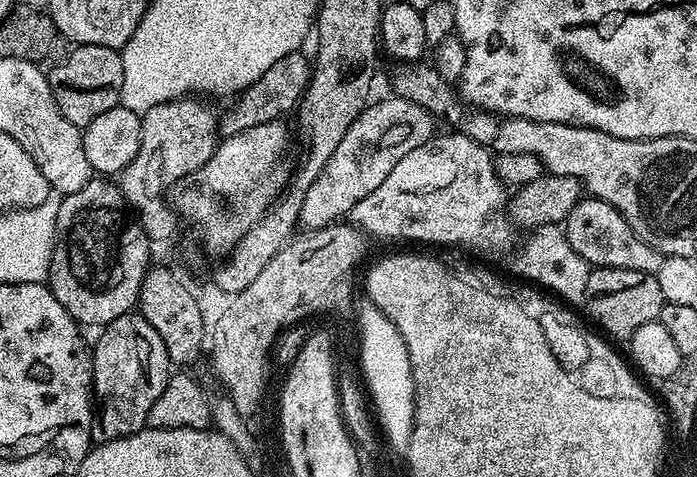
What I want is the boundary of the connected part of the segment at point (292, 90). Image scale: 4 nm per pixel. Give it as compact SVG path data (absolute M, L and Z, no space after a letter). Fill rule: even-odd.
M303 51L286 54L286 58L274 62L274 66L270 66L270 70L266 70L266 74L258 78L258 82L254 82L249 88L239 93L234 100L236 105L226 109L219 117L219 135L221 137L236 136L239 132L250 130L255 124L265 124L271 120L287 117L287 112L291 108L293 111L299 105L304 92L308 89L310 60L309 57L307 60L304 55Z

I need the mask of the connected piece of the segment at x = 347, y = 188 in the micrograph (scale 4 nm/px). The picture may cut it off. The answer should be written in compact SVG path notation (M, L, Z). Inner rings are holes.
M388 94L377 104L376 101L369 103L364 112L358 114L350 130L346 130L346 138L338 142L338 150L330 154L330 162L326 162L322 174L318 174L310 190L306 190L299 227L304 230L326 228L347 217L348 211L362 202L370 190L378 190L378 186L382 186L382 178L386 178L386 174L390 174L390 170L394 170L394 166L398 166L410 150L432 139L432 123L432 113L395 94Z

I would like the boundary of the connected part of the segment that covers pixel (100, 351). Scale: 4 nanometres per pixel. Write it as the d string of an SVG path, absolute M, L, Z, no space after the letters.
M133 310L114 318L114 322L103 325L99 329L100 337L91 345L92 353L92 391L94 393L94 419L92 422L92 439L96 444L114 442L118 438L126 438L146 427L148 415L158 399L158 394L166 390L166 382L174 365L166 354L166 346L162 346L162 338L158 338L158 330L146 322L139 311Z

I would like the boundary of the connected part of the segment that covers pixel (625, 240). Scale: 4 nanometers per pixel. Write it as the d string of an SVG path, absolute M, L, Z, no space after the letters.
M582 198L570 210L570 214L565 218L563 225L564 236L568 239L570 246L581 256L590 266L597 268L621 268L622 270L638 270L639 272L656 273L660 269L661 254L654 250L610 206L610 202L602 202L595 198Z

